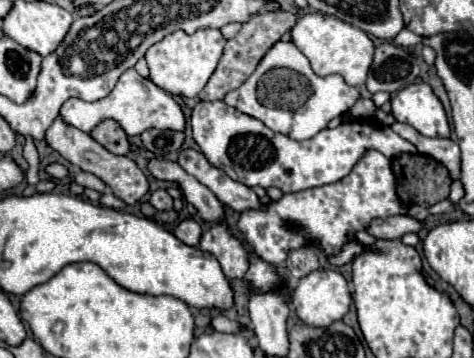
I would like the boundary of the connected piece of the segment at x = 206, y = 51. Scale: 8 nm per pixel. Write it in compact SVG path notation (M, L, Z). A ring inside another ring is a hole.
M218 28L196 30L192 36L186 34L184 30L174 30L166 38L150 46L146 52L150 80L174 96L196 98L198 92L206 86L206 82L214 74L224 46L226 46L226 38Z

